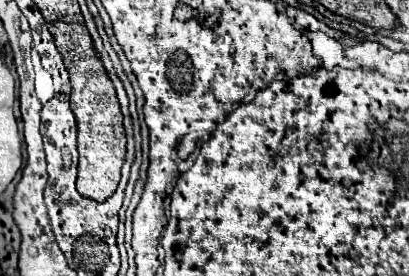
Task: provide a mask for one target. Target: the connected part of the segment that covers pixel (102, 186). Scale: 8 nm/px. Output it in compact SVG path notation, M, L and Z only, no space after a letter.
M86 46L82 54L62 54L62 58L74 58L74 62L64 62L64 66L70 74L70 106L78 124L78 192L96 202L104 202L114 194L120 182L120 168L126 154L126 134L116 90L96 56L96 50L90 50L90 46Z

